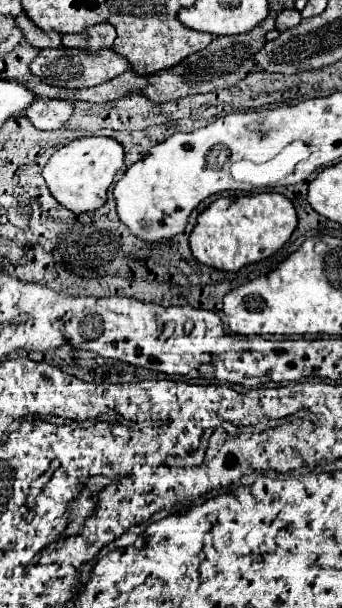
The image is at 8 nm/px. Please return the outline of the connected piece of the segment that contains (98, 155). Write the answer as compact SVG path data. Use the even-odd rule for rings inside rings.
M90 136L72 140L60 148L44 166L42 176L52 196L72 212L92 212L106 202L106 192L114 182L116 172L124 166L124 148L118 140L106 136Z

